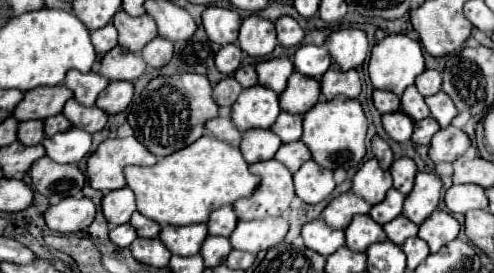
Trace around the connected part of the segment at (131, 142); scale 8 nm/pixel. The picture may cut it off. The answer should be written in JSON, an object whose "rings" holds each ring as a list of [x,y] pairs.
{"rings":[[[136,137],[126,139],[106,139],[88,157],[86,175],[92,189],[114,191],[126,185],[122,169],[126,165],[154,165],[156,155],[152,155]]]}

